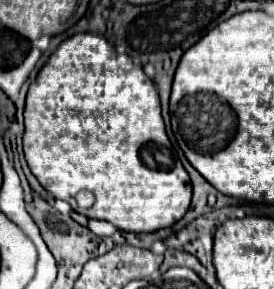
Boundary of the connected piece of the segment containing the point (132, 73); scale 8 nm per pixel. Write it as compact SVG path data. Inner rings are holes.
M75 34L61 42L29 86L23 152L31 172L47 192L69 202L75 210L75 196L83 190L93 192L95 204L83 208L81 214L107 220L125 232L157 232L169 228L185 216L191 204L191 180L165 132L155 82L127 54L119 54L115 46L97 34Z

